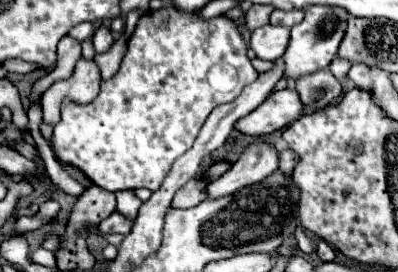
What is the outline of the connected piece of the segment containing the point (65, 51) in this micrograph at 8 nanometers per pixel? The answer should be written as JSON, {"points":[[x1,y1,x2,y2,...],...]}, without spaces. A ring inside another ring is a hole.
{"points":[[64,36,64,38,58,42,58,62,56,62,56,68,50,70,42,80,38,80,38,82,34,84,32,94,30,94,30,102,36,100,36,98,40,98,42,92,48,90,56,80,66,80,66,78,70,78,80,56,82,56,82,46,80,46,80,42,72,40,70,36]]}

